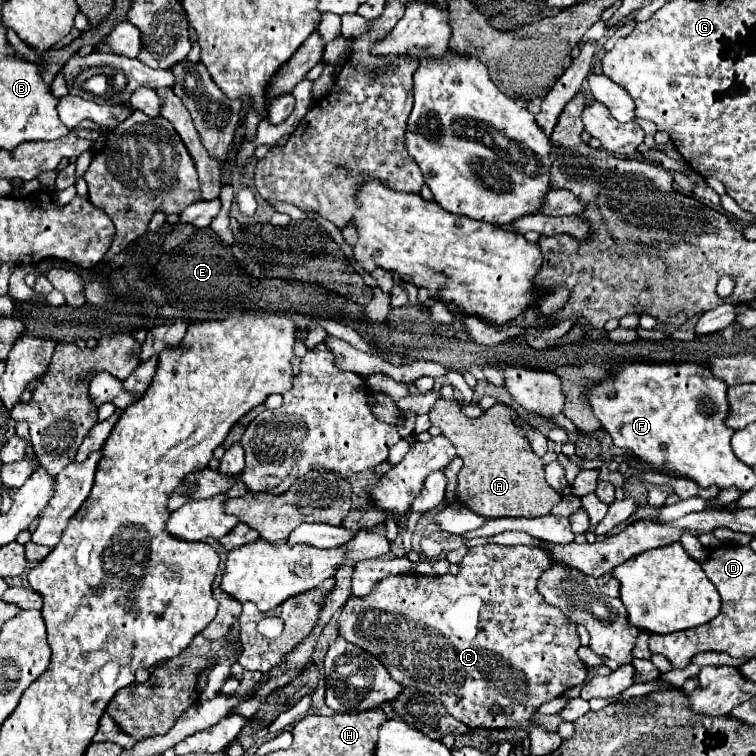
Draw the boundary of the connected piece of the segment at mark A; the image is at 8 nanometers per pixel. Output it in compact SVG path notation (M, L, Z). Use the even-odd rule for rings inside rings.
M444 398L432 406L430 422L454 444L458 456L464 460L458 472L456 494L468 510L482 518L536 518L550 514L560 496L544 480L542 458L536 456L528 440L512 422L514 410L510 406L492 406L480 418L466 418L462 406Z

